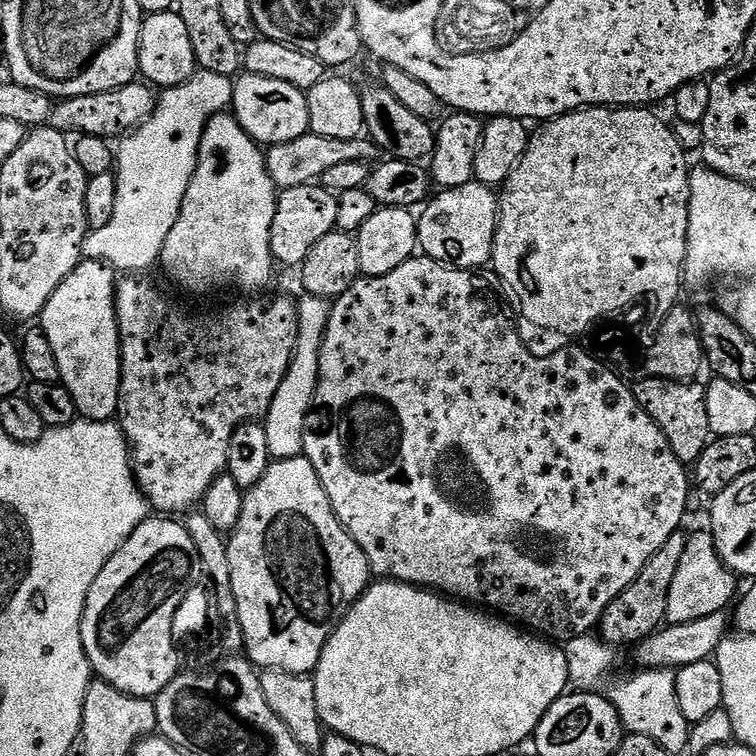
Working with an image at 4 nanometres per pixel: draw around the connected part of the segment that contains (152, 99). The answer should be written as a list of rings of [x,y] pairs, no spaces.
[[[133,82],[106,90],[102,94],[86,94],[61,99],[53,107],[50,126],[65,134],[81,136],[103,136],[105,138],[123,138],[134,129],[140,128],[151,118],[156,109],[157,93],[147,83]]]

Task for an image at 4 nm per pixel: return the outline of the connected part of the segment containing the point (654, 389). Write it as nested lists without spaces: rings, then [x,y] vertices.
[[[640,378],[637,384],[631,385],[634,398],[650,414],[652,421],[666,434],[666,442],[670,442],[670,450],[686,466],[695,465],[696,459],[706,450],[709,440],[713,439],[710,430],[710,417],[706,414],[705,385],[700,382],[682,380],[663,380],[662,378]]]

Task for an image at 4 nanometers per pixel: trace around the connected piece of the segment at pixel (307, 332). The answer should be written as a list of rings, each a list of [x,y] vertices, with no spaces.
[[[307,294],[301,295],[301,297],[298,300],[296,349],[292,355],[286,378],[282,378],[282,386],[278,386],[278,394],[274,394],[274,402],[270,402],[270,410],[262,417],[262,423],[266,430],[266,443],[270,445],[273,461],[294,458],[303,453],[304,427],[308,412],[312,408],[312,400],[316,396],[316,387],[320,377],[322,342],[326,338],[328,323],[331,320],[332,304],[329,301]]]

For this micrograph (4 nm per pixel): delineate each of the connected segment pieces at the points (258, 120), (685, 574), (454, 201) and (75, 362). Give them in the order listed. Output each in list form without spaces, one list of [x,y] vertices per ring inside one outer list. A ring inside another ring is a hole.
[[[244,74],[232,85],[232,107],[231,115],[236,121],[254,138],[261,146],[273,146],[280,143],[294,142],[310,132],[310,110],[308,109],[308,98],[305,89],[290,86],[290,82],[278,82],[278,78],[262,78],[251,74]]]
[[[711,531],[691,533],[688,536],[686,554],[682,554],[682,563],[670,586],[670,602],[666,606],[667,623],[694,622],[696,618],[706,618],[706,614],[725,611],[729,607],[727,604],[731,605],[737,599],[736,583],[738,577],[722,562]]]
[[[473,182],[437,191],[422,211],[418,216],[418,244],[424,247],[421,248],[423,255],[469,270],[483,269],[491,261],[496,223],[500,220],[500,201],[489,185]]]
[[[81,259],[80,265],[74,269],[69,276],[54,290],[54,298],[46,302],[44,312],[38,317],[39,327],[43,328],[46,338],[50,338],[50,347],[54,349],[54,358],[58,358],[58,370],[60,371],[60,383],[66,390],[70,390],[70,398],[74,398],[76,415],[82,420],[93,420],[94,422],[115,421],[120,410],[120,327],[116,317],[116,298],[118,295],[118,276],[113,269],[101,260]]]

